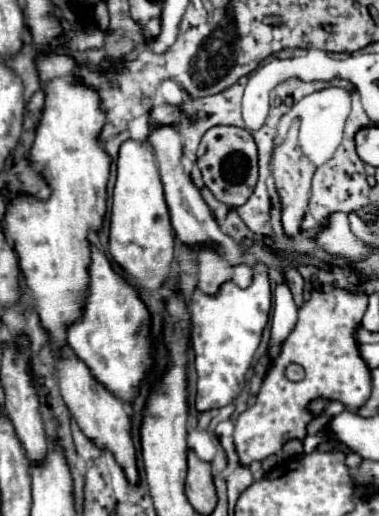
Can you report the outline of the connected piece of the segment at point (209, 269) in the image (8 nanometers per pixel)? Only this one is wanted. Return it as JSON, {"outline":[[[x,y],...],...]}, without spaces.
{"outline":[[[208,246],[198,248],[198,288],[206,294],[214,294],[226,280],[232,278],[232,266]]]}

